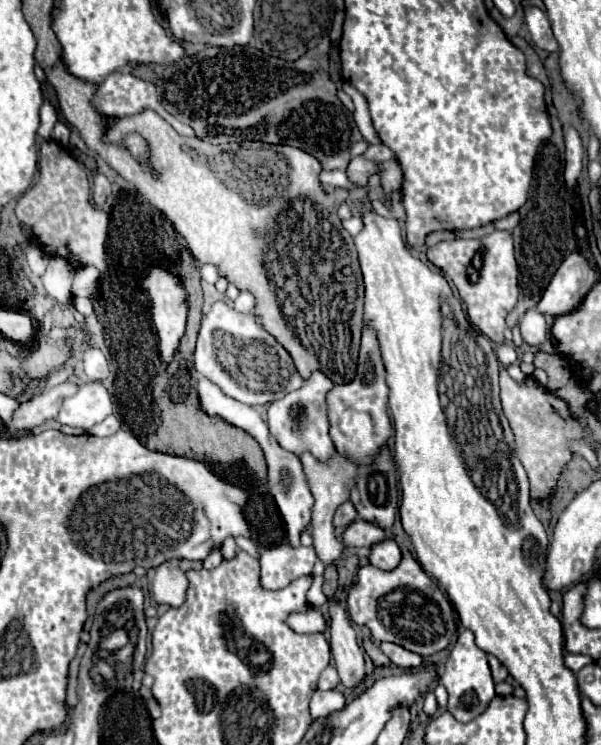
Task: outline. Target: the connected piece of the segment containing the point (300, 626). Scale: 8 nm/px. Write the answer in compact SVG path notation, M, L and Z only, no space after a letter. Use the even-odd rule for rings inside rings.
M309 607L307 613L293 613L293 615L289 615L287 623L297 633L323 633L327 629L325 617L317 609L313 609L313 607Z

